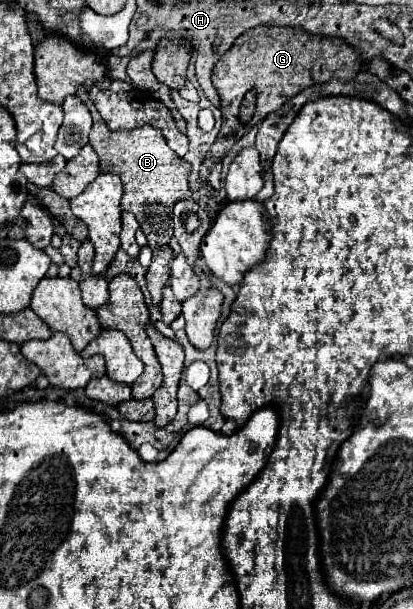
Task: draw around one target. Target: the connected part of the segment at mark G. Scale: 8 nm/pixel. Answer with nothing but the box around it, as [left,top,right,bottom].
[213,26,363,138]

